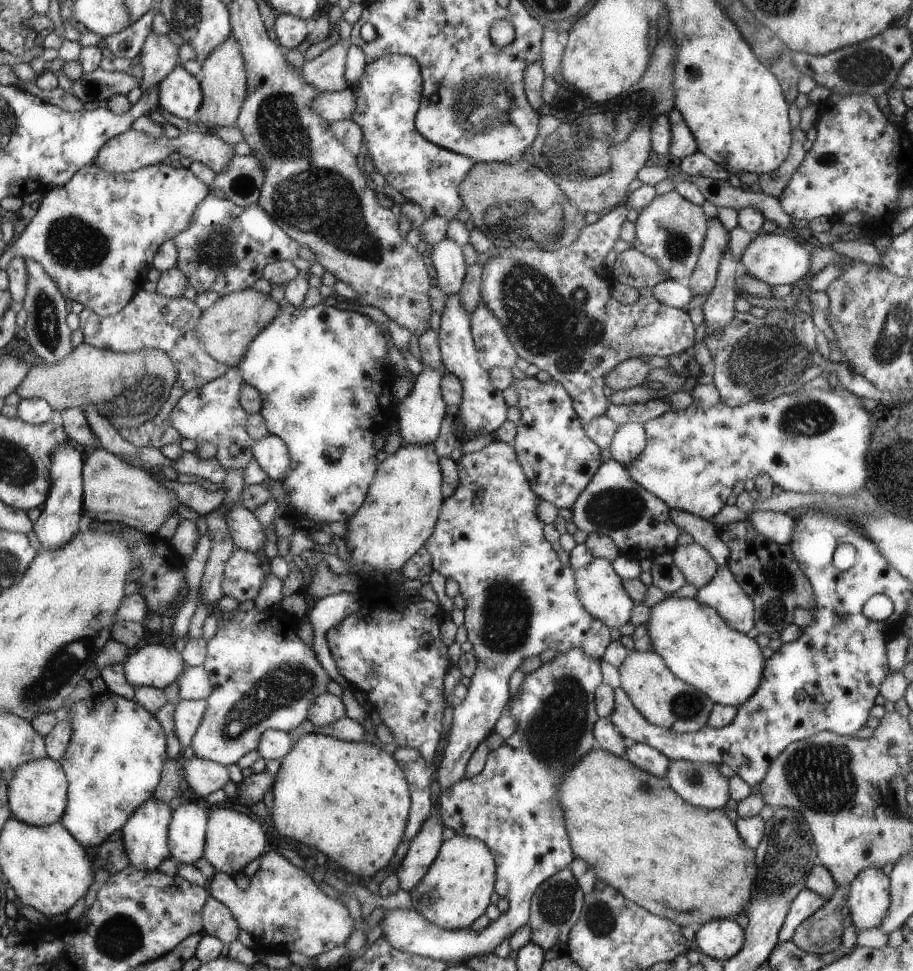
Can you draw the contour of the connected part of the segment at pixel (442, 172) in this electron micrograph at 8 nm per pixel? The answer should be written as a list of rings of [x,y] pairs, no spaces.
[[[398,53],[386,54],[374,62],[366,63],[358,88],[349,86],[354,94],[356,110],[350,116],[363,130],[368,149],[367,159],[372,160],[386,184],[396,188],[407,203],[420,206],[426,218],[441,216],[454,220],[464,201],[460,188],[477,162],[432,144],[415,127],[415,116],[423,100],[423,76],[419,61]]]

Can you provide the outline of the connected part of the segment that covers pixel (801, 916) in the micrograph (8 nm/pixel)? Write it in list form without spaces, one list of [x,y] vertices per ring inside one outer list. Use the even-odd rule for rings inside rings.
[[[808,888],[802,889],[796,898],[792,899],[784,924],[778,933],[779,942],[790,942],[798,925],[802,924],[813,912],[824,908],[827,902],[826,896],[820,896]]]

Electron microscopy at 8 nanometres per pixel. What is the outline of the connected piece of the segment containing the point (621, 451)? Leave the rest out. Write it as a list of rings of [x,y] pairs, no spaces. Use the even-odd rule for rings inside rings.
[[[628,422],[628,424],[620,424],[620,428],[618,428],[609,447],[612,458],[619,461],[620,464],[628,466],[640,456],[645,446],[644,425]]]

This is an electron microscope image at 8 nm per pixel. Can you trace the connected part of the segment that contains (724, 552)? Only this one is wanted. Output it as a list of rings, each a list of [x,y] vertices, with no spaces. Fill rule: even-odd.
[[[670,509],[670,512],[671,520],[679,525],[683,532],[690,534],[695,542],[712,556],[718,567],[728,564],[729,548],[720,540],[719,531],[709,520],[683,510]]]

